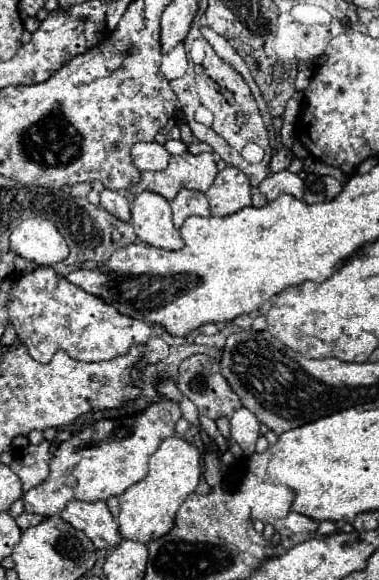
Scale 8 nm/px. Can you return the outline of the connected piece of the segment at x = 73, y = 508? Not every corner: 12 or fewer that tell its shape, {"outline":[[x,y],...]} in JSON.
{"outline":[[73,500],[61,518],[95,548],[119,544],[105,502]]}

